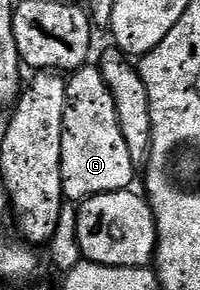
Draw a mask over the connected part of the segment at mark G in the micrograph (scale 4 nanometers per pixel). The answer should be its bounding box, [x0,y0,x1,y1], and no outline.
[60,64,136,204]

